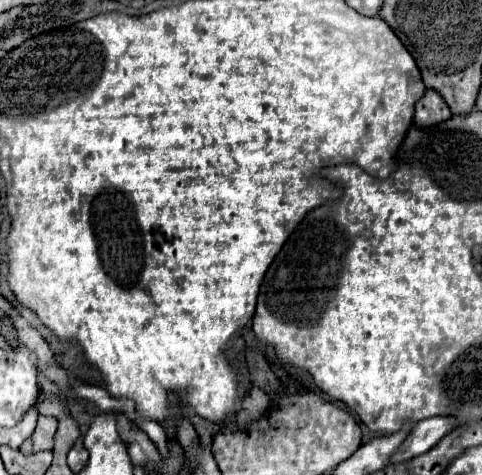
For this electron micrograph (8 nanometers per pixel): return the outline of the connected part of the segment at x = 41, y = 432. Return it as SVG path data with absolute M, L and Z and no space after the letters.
M40 416L34 434L20 446L20 452L22 454L34 454L38 450L52 450L52 438L54 438L56 426L58 426L56 418Z

